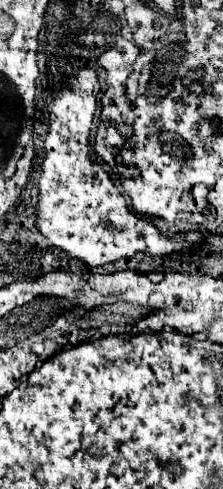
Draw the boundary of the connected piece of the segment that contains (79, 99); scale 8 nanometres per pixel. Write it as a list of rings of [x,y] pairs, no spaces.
[[[79,66],[73,70],[61,84],[59,92],[53,92],[53,100],[49,102],[49,130],[45,136],[45,158],[41,164],[41,180],[39,180],[39,200],[35,204],[37,212],[37,230],[59,250],[65,254],[79,258],[91,268],[99,268],[121,258],[131,258],[137,252],[149,256],[167,256],[173,252],[191,252],[205,246],[205,236],[201,232],[187,232],[165,236],[157,230],[151,220],[135,220],[131,218],[131,210],[123,196],[117,194],[117,188],[109,176],[109,172],[95,164],[93,152],[89,146],[89,132],[93,124],[93,116],[97,109],[97,96],[99,94],[99,76],[95,68]]]

